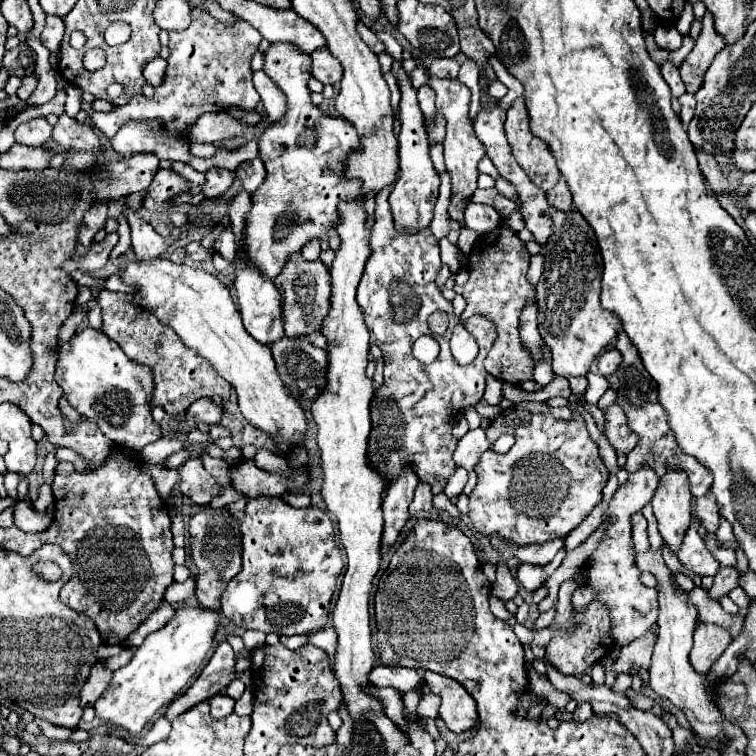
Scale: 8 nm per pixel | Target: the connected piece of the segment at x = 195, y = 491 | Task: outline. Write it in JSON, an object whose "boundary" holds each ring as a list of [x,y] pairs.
{"boundary":[[[191,457],[179,467],[179,479],[181,493],[201,507],[209,505],[221,493],[221,485],[203,469],[199,457]]]}

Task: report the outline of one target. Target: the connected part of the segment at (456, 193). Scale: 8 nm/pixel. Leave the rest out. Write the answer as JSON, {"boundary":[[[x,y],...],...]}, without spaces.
{"boundary":[[[431,79],[429,87],[437,93],[437,111],[445,115],[447,119],[447,137],[443,141],[445,147],[445,165],[447,173],[451,175],[451,205],[449,205],[449,215],[453,221],[457,221],[461,227],[465,227],[463,211],[471,199],[471,195],[477,189],[477,163],[483,157],[483,145],[475,137],[471,119],[469,119],[469,99],[471,91],[461,83],[461,81],[443,81],[443,79]]]}

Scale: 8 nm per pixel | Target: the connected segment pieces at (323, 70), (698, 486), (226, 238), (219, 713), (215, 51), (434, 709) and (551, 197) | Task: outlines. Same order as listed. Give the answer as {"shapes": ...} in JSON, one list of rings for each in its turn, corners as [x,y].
{"shapes":[[[[327,49],[325,51],[315,51],[315,53],[311,53],[311,57],[313,57],[311,73],[317,81],[321,81],[323,85],[335,85],[335,83],[341,81],[343,69]]],[[[619,331],[617,335],[617,341],[615,341],[615,349],[621,353],[623,361],[617,369],[617,377],[619,377],[619,389],[617,389],[617,405],[625,411],[627,415],[627,421],[629,421],[629,427],[639,435],[639,445],[627,455],[627,471],[633,473],[637,471],[639,467],[643,467],[645,463],[649,467],[661,467],[659,473],[663,473],[667,467],[683,467],[683,471],[687,471],[689,475],[689,491],[693,493],[693,499],[691,499],[691,519],[693,519],[693,527],[699,529],[701,521],[697,517],[697,511],[695,511],[695,499],[697,497],[703,497],[703,495],[709,495],[709,489],[711,489],[711,483],[713,483],[713,477],[711,473],[701,465],[697,463],[695,457],[691,455],[685,455],[679,445],[675,443],[675,437],[673,437],[673,431],[667,423],[667,411],[661,407],[659,399],[657,399],[657,383],[653,381],[653,377],[645,371],[643,363],[641,363],[641,357],[637,353],[637,347],[631,343],[631,339],[627,337],[625,331]]],[[[227,225],[223,231],[221,231],[221,235],[217,237],[217,241],[215,241],[215,251],[217,253],[221,253],[227,261],[233,261],[233,257],[235,257],[235,235],[233,235],[233,231],[231,231],[231,225]]],[[[219,693],[219,695],[215,695],[215,697],[209,699],[209,705],[211,705],[211,715],[215,719],[221,719],[221,717],[227,717],[229,713],[233,713],[235,701],[229,695]]],[[[193,7],[191,25],[185,31],[169,31],[169,59],[163,83],[155,87],[153,97],[133,95],[127,105],[107,113],[89,113],[91,123],[113,139],[127,121],[159,119],[161,127],[177,139],[185,139],[193,123],[203,113],[213,111],[255,111],[259,93],[253,87],[251,57],[261,43],[261,33],[247,21],[237,19],[235,25],[225,25],[213,19],[207,11]]],[[[427,693],[423,695],[423,703],[419,703],[419,715],[429,719],[439,719],[439,705],[441,705],[441,699],[433,693]]],[[[559,179],[559,183],[547,193],[547,201],[553,209],[557,211],[565,211],[565,213],[571,213],[573,209],[573,201],[571,201],[571,193],[567,189],[567,183],[563,179]]]]}

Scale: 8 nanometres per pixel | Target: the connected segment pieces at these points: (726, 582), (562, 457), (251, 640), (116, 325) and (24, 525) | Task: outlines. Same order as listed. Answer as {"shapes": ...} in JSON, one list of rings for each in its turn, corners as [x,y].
{"shapes":[[[[719,567],[715,579],[713,579],[713,587],[709,589],[709,597],[713,601],[719,601],[723,595],[727,595],[731,589],[735,589],[739,585],[739,573],[733,567]]],[[[513,407],[493,419],[491,427],[487,429],[487,441],[493,443],[503,433],[511,433],[515,437],[515,445],[509,449],[509,453],[501,455],[493,449],[487,449],[475,465],[479,481],[473,493],[469,495],[469,517],[475,529],[483,535],[499,533],[501,537],[517,545],[545,543],[551,539],[567,537],[569,531],[577,527],[601,503],[601,493],[609,479],[609,471],[605,469],[599,457],[599,449],[587,433],[585,417],[579,411],[575,411],[571,421],[563,421],[555,419],[547,411],[531,413]]],[[[245,631],[243,633],[243,641],[245,641],[245,649],[253,651],[265,645],[265,633],[263,631]]],[[[101,291],[97,303],[103,311],[103,333],[107,333],[115,343],[119,343],[119,347],[129,359],[133,359],[135,363],[149,365],[153,369],[155,391],[151,407],[159,405],[167,411],[171,419],[177,419],[199,397],[211,399],[219,395],[221,399],[229,399],[231,385],[211,367],[211,363],[189,347],[183,347],[179,335],[171,331],[171,327],[163,325],[147,309],[133,307],[131,297],[131,293]]],[[[19,501],[13,507],[13,519],[21,531],[45,531],[51,525],[51,517],[35,511],[29,501]]]]}

